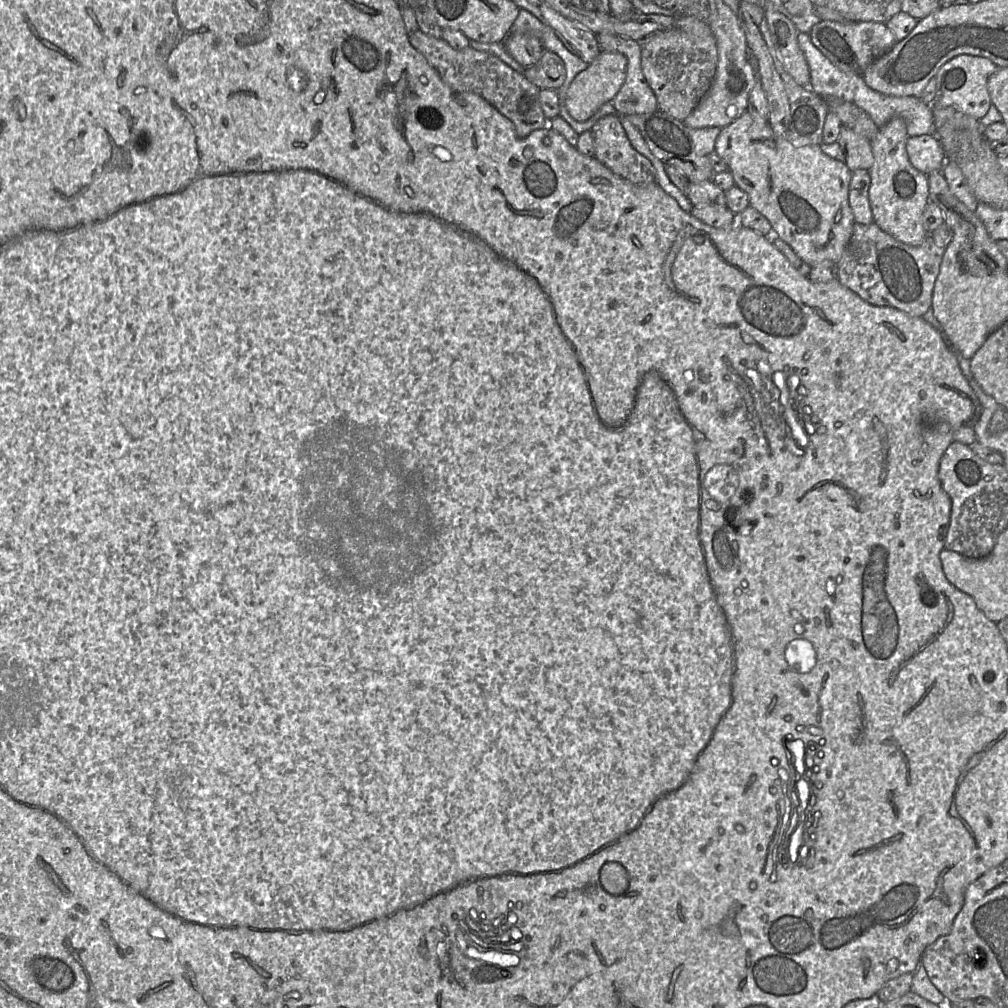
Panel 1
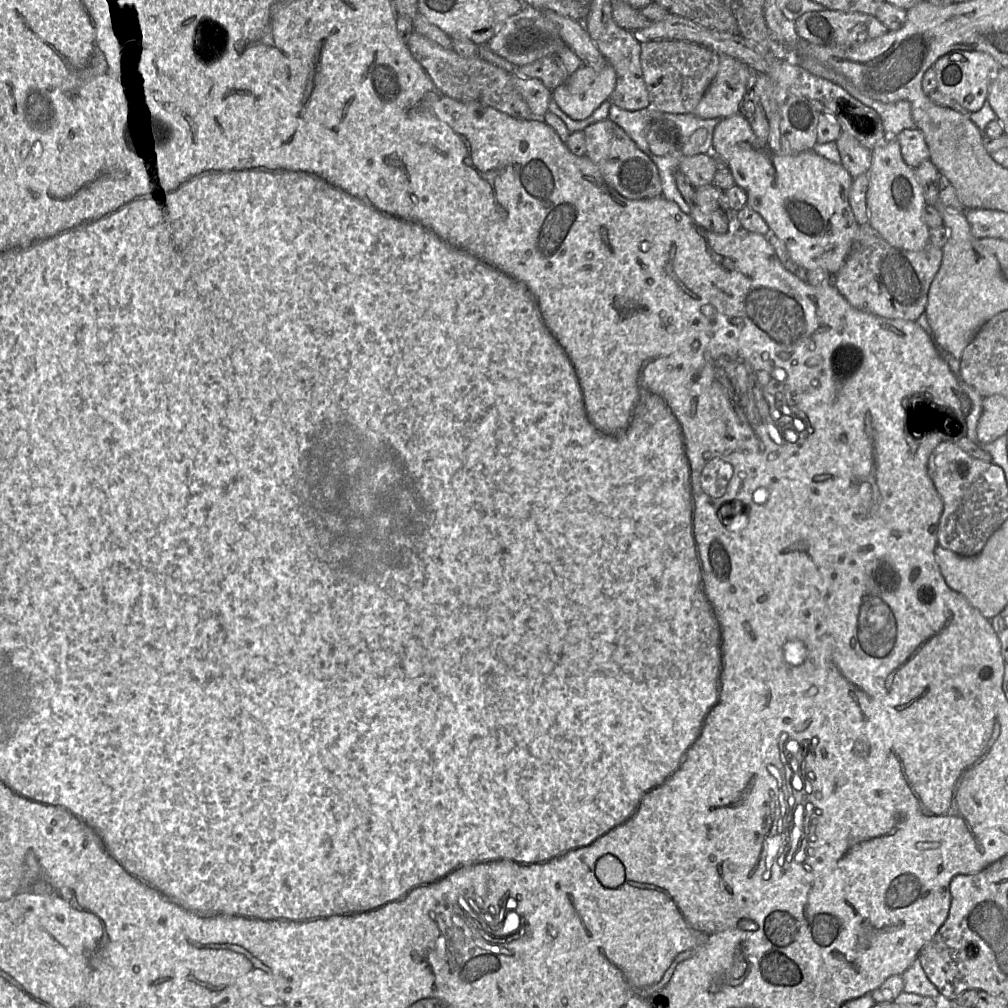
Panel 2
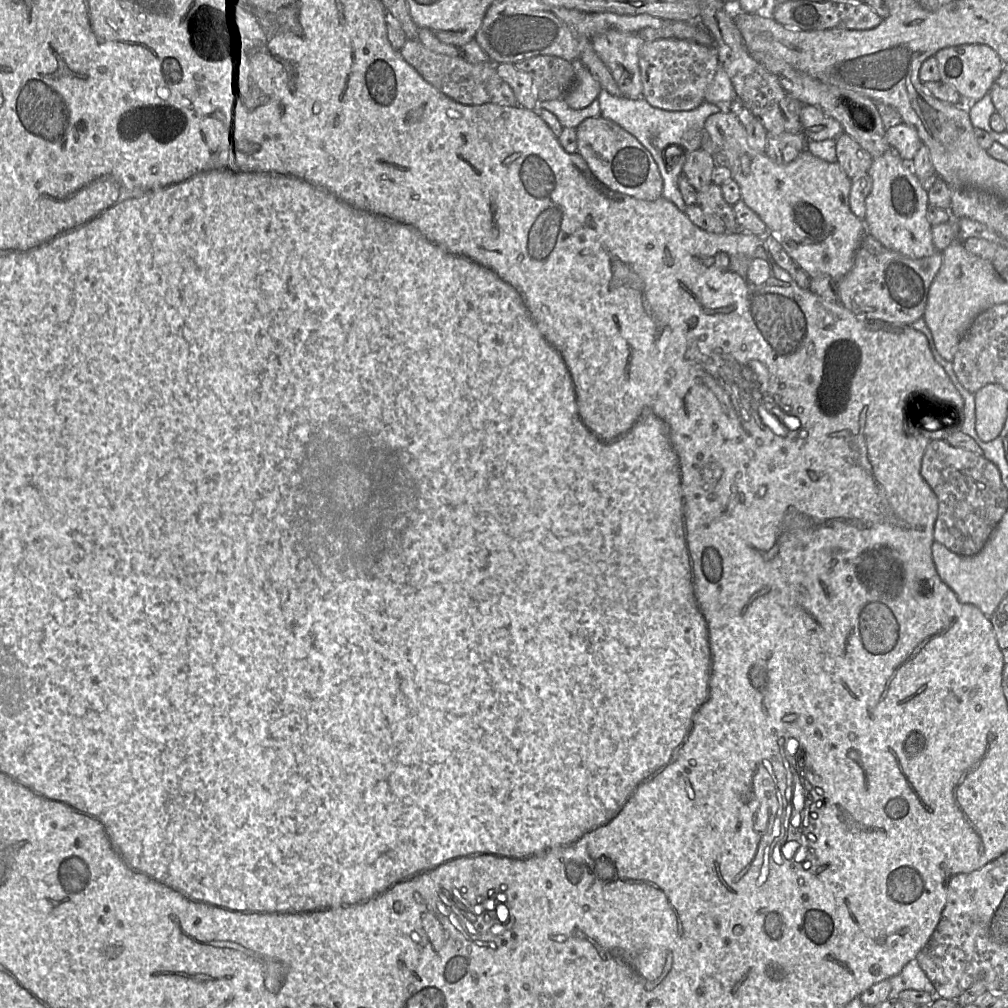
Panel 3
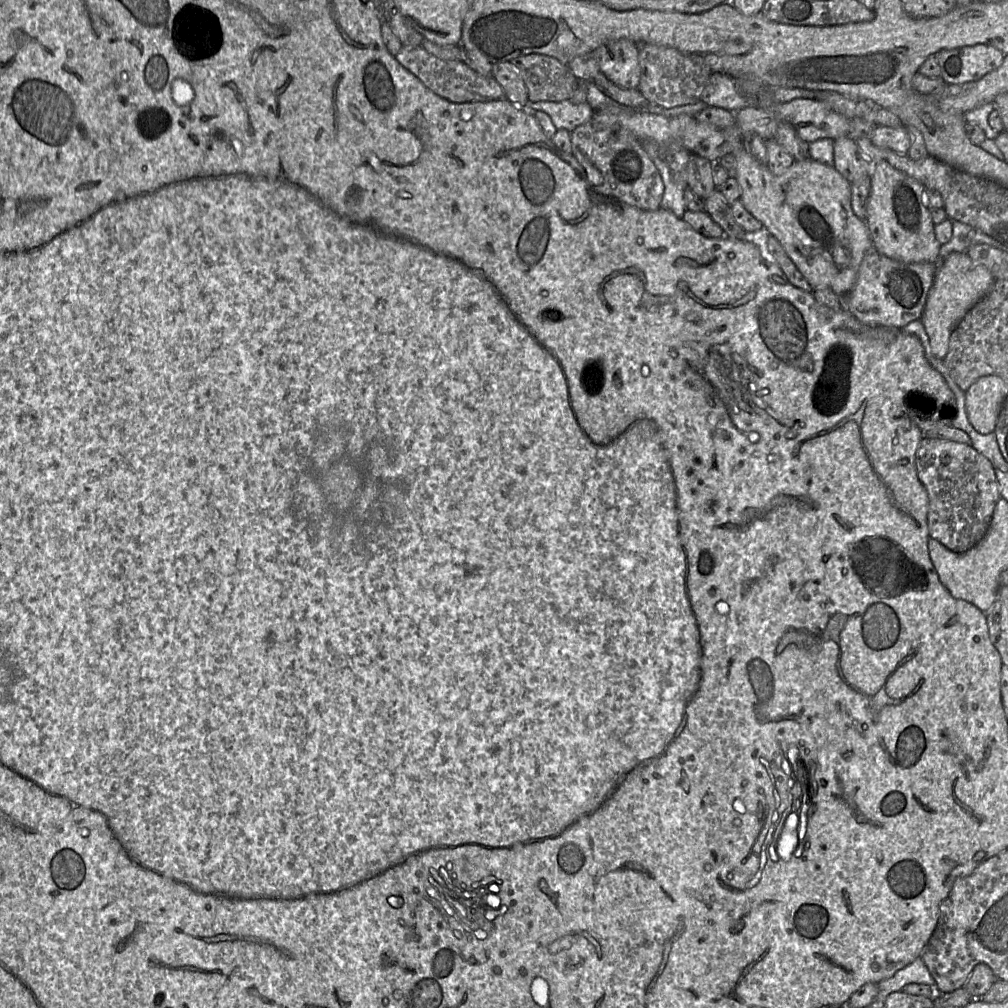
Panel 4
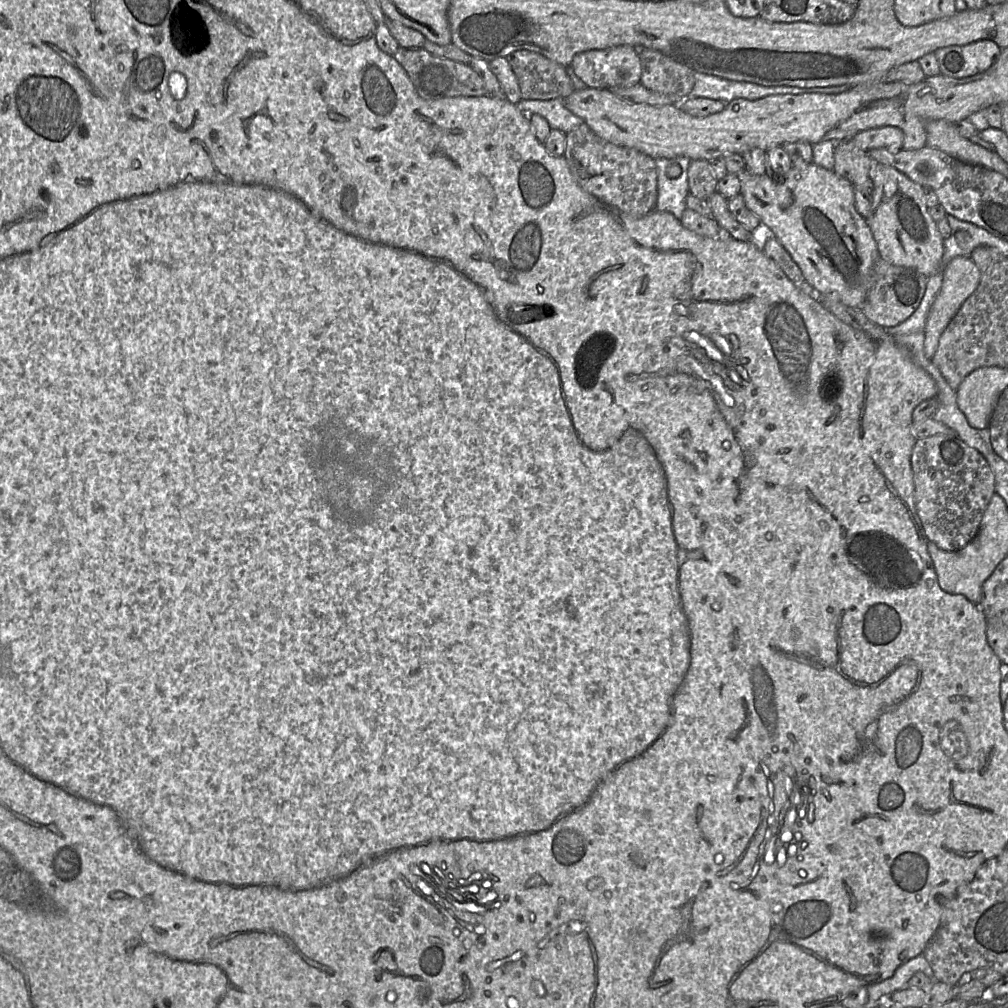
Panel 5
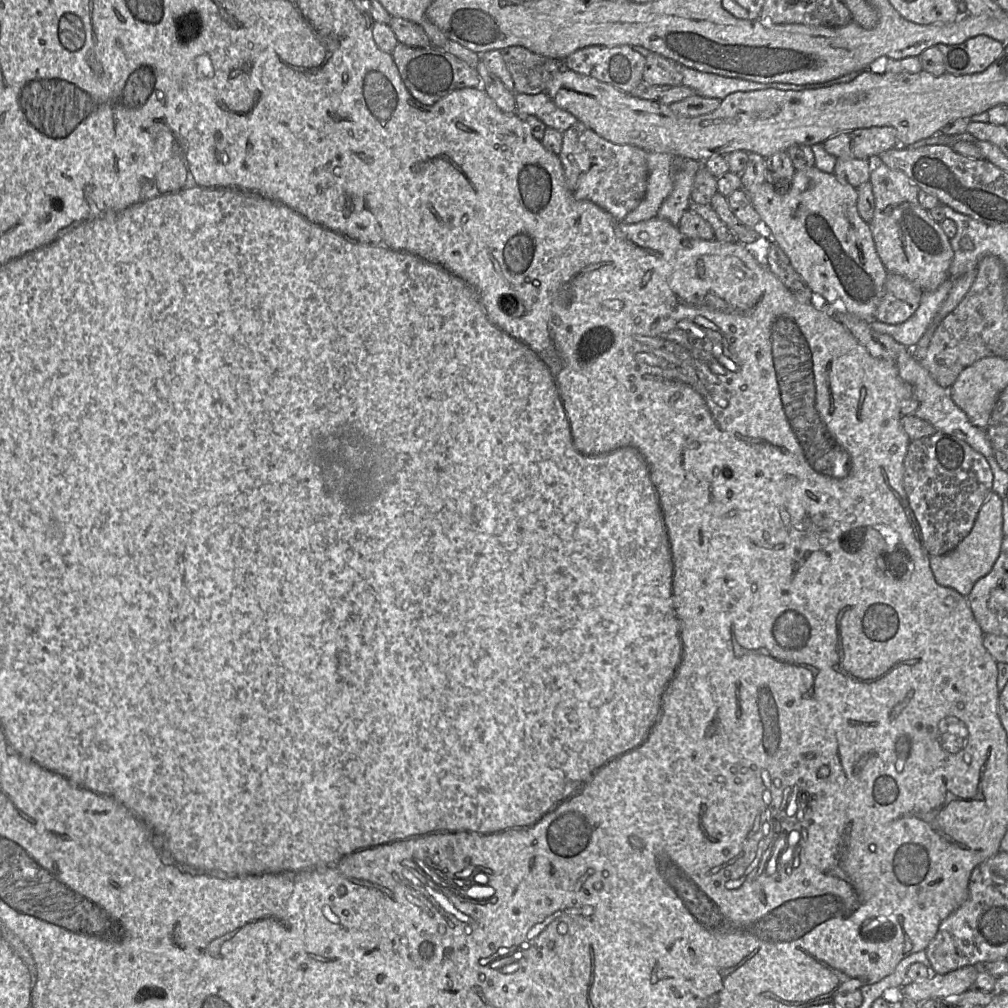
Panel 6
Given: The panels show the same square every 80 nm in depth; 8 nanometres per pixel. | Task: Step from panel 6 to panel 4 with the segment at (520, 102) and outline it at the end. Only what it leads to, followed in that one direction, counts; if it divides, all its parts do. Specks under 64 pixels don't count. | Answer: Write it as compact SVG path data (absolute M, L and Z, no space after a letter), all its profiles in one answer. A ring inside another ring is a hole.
M571 99L560 102L529 102L526 109L531 112L543 111L550 116L555 127L574 131L578 126L589 122L595 110L588 102L574 103Z

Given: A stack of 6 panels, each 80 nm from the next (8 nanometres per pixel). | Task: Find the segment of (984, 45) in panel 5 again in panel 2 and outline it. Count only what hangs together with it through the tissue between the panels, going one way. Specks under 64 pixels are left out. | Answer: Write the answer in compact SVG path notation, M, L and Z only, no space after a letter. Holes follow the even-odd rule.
M957 50L940 57L935 65L937 90L957 101L969 113L979 111L988 99L989 87L1001 70L999 63L988 53Z

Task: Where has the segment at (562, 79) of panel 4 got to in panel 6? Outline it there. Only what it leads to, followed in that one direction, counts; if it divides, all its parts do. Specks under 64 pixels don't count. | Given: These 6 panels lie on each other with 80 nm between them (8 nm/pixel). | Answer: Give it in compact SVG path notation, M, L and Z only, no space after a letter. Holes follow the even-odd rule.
M521 46L504 48L501 54L514 81L514 94L545 93L548 82L563 64Z

